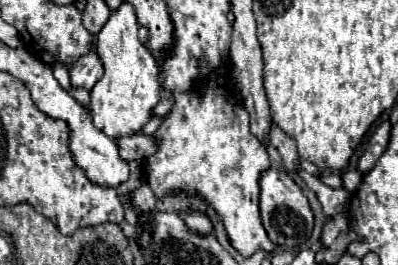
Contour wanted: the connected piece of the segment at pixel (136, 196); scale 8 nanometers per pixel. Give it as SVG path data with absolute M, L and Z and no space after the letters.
M148 183L138 187L132 193L132 199L134 199L136 207L142 207L142 211L154 211L154 207L156 207L156 197L154 197L154 191L150 189Z

